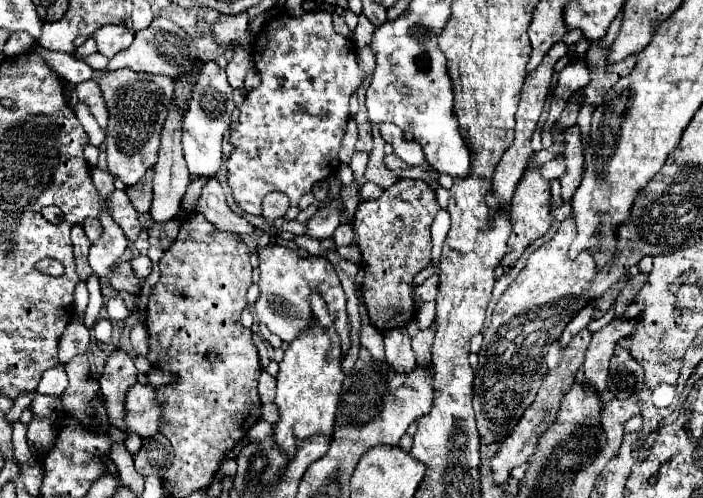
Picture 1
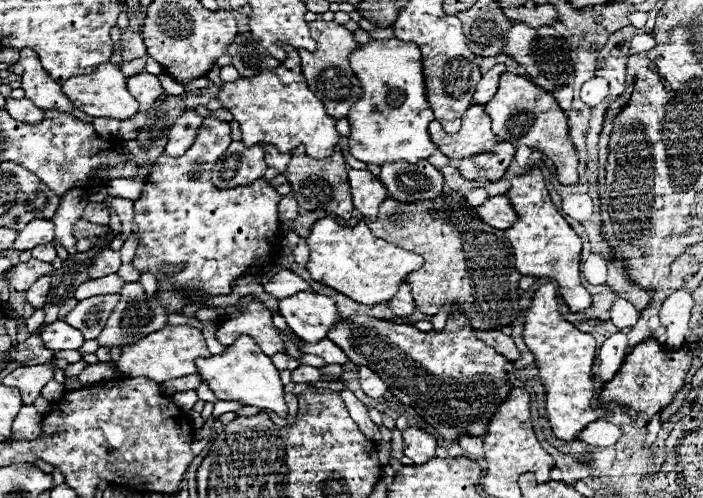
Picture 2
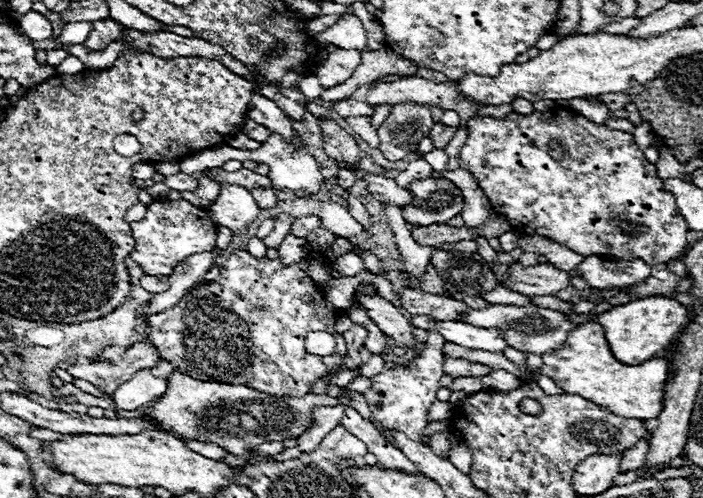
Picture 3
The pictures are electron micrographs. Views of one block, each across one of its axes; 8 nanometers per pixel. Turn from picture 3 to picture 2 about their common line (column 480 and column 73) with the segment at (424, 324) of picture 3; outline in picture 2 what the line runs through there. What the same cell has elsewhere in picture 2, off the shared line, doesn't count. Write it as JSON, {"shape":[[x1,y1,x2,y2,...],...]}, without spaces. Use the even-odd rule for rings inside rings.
{"shape":[[56,320,50,324,44,324,40,328,40,336,46,348,60,352,60,350,80,350,84,344,84,338,80,330,68,326,64,320]]}

